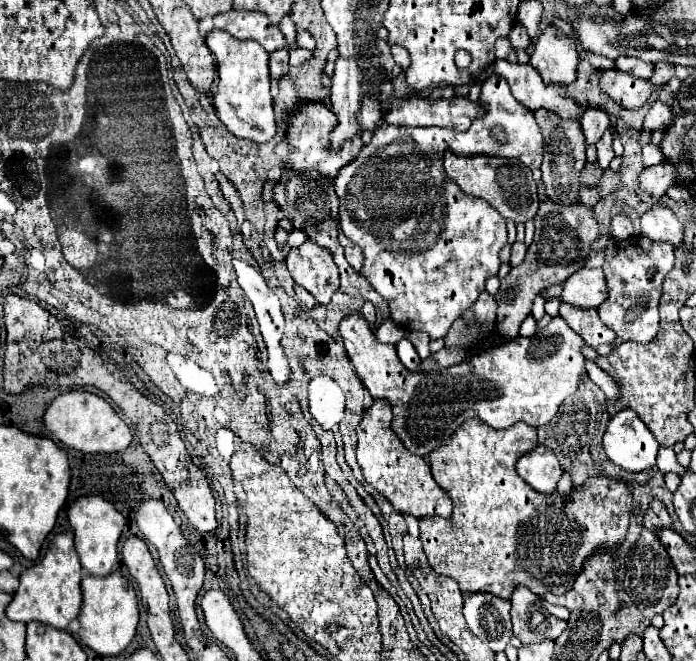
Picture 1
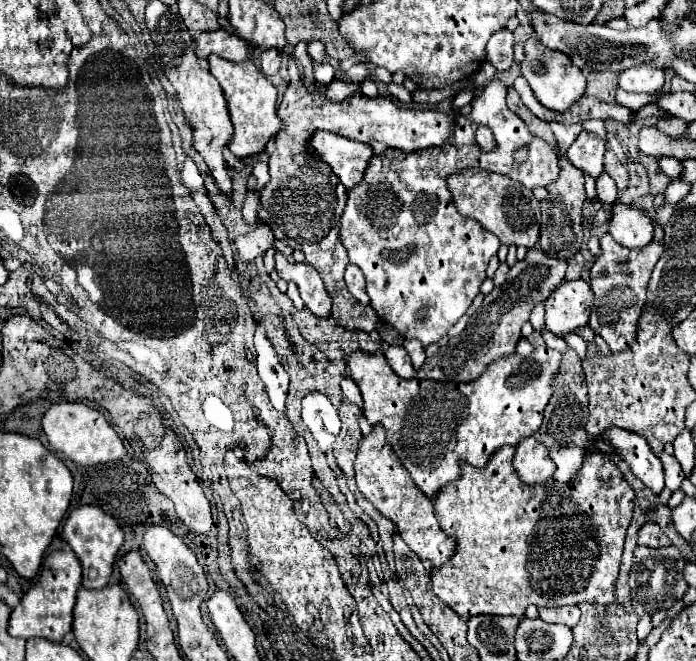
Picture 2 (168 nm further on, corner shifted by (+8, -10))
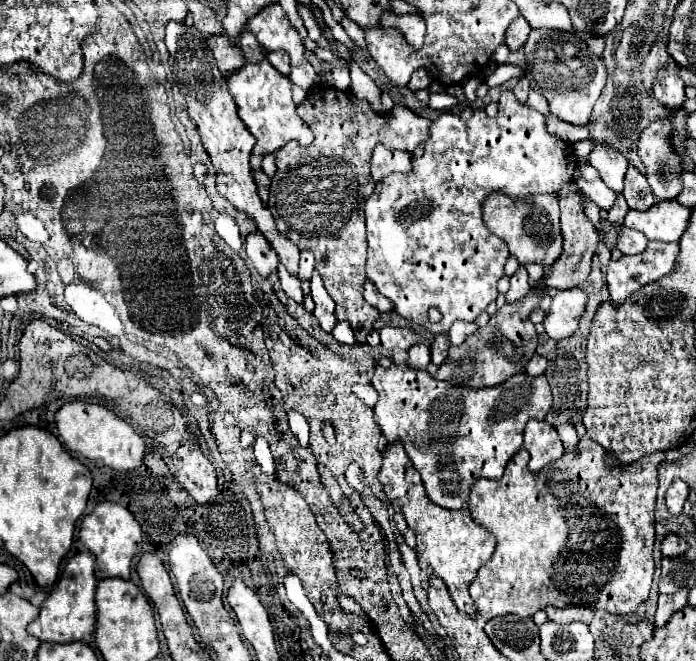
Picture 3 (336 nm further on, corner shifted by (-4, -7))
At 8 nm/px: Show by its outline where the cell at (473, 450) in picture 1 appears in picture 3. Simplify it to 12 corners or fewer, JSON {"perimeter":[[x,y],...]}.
{"perimeter":[[588,436],[468,498],[476,618],[650,592],[656,468]]}

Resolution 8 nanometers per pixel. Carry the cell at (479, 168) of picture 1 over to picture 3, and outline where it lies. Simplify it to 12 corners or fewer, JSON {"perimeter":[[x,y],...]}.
{"perimeter":[[558,196],[482,202],[486,228],[510,254],[552,264],[560,256]]}

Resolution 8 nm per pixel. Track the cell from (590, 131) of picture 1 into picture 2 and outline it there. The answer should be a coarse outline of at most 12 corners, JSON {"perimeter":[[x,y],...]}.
{"perimeter":[[582,131],[566,159],[598,179],[604,173],[604,139]]}

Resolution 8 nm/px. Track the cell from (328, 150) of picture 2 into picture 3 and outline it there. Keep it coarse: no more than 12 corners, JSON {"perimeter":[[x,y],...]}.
{"perimeter":[[376,144],[370,158],[374,182],[408,172],[410,154]]}

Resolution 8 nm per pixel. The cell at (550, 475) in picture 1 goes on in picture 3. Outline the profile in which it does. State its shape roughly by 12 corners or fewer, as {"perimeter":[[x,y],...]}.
{"perimeter":[[548,422],[524,428],[528,470],[540,472],[564,456],[560,436]]}

